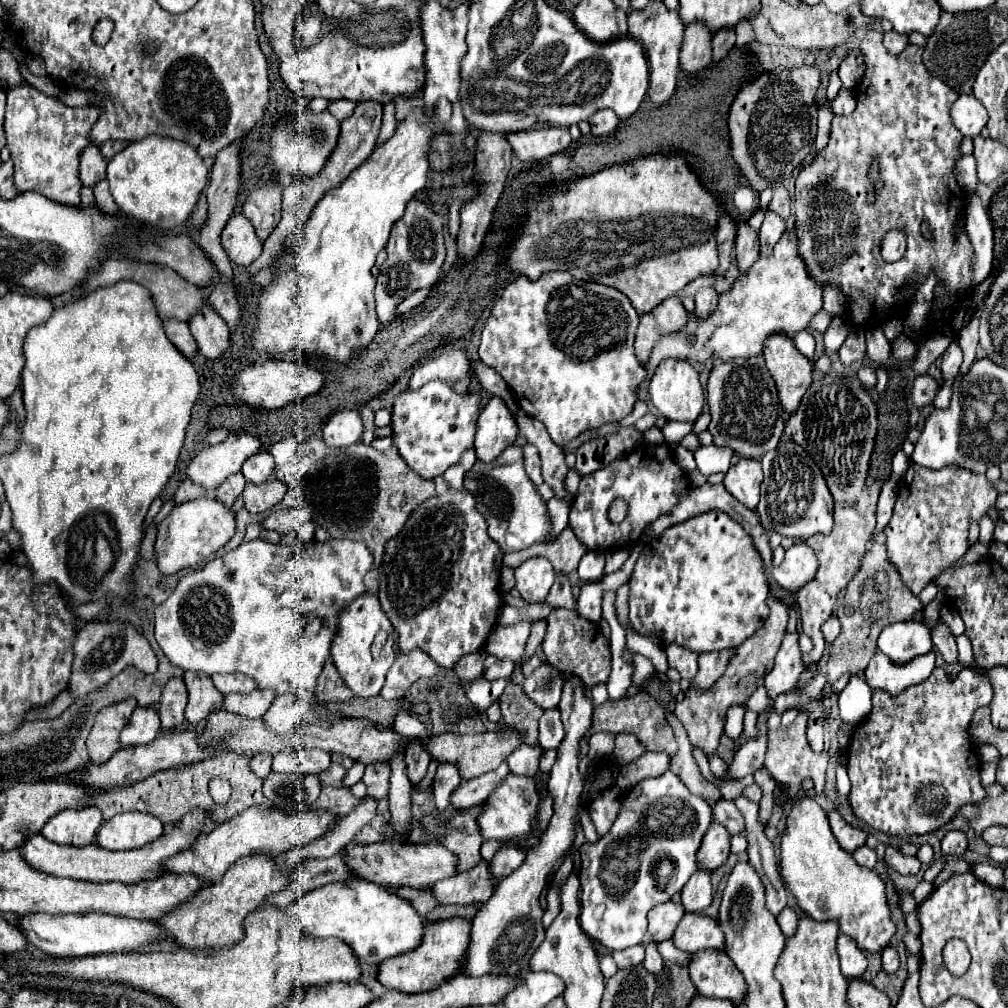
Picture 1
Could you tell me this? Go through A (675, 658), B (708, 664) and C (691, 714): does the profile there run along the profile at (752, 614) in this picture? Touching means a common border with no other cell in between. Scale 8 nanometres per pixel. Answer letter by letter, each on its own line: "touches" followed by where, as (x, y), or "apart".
A: touches (683, 646)
B: touches (716, 652)
C: touches (760, 626)

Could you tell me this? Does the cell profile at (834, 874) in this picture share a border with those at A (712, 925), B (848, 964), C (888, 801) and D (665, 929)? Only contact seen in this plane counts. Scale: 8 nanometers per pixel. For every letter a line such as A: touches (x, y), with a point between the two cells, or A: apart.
A: apart
B: touches (853, 939)
C: apart
D: apart

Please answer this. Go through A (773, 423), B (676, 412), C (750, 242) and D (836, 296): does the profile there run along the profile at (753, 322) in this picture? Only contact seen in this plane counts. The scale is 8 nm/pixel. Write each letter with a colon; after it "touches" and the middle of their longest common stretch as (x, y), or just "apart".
A: touches (736, 358)
B: touches (664, 360)
C: touches (751, 265)
D: touches (822, 298)

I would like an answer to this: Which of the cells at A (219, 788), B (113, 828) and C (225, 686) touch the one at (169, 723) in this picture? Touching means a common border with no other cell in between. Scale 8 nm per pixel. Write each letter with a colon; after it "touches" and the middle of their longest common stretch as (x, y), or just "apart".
A: apart
B: apart
C: apart

